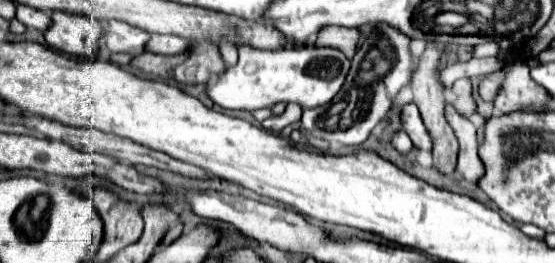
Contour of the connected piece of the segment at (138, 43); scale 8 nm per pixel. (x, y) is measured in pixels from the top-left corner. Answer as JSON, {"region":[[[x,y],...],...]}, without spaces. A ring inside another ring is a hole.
{"region":[[[110,21],[110,27],[102,37],[112,53],[128,53],[134,57],[146,53],[146,45],[150,41],[148,33],[122,21]]]}

